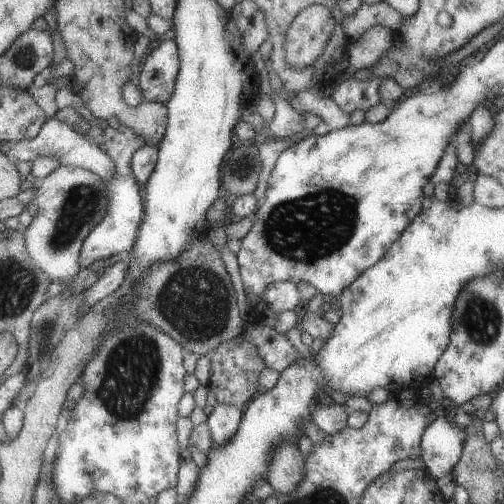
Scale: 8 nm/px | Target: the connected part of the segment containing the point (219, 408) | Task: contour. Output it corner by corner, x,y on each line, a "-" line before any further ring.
218,403
207,418
212,436
212,447
224,444
237,431
243,410
234,405

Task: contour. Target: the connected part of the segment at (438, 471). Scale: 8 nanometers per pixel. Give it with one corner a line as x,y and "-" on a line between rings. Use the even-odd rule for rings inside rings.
432,421
421,440
425,469
435,479
452,474
460,460
466,440
466,431
454,421

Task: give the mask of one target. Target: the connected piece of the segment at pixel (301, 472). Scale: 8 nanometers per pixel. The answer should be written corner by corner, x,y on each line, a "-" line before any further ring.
282,443
273,452
266,480
276,492
294,492
305,479
305,458
298,446

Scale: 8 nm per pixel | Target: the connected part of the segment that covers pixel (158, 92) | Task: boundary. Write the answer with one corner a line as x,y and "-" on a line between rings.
175,39
163,40
155,50
150,51
140,66
138,76
138,86
142,89
142,99
146,105
166,104
170,100
179,66
179,50

